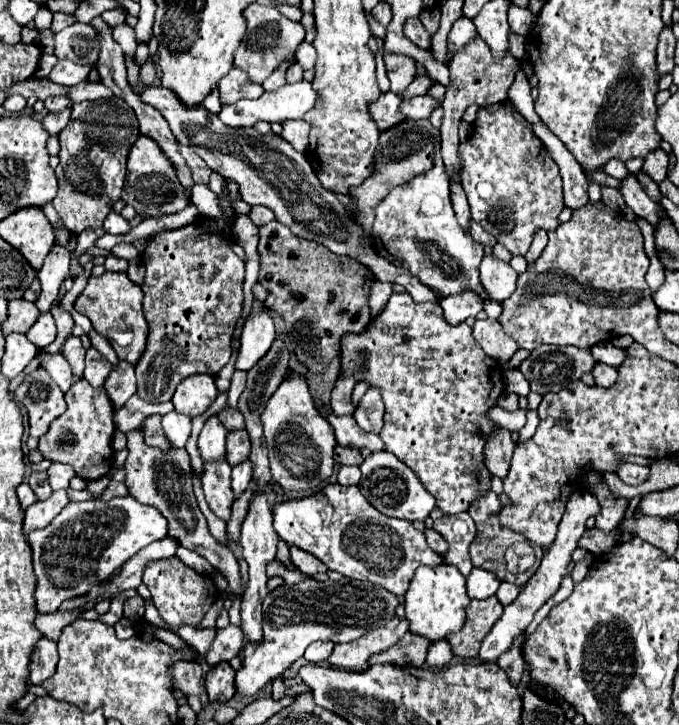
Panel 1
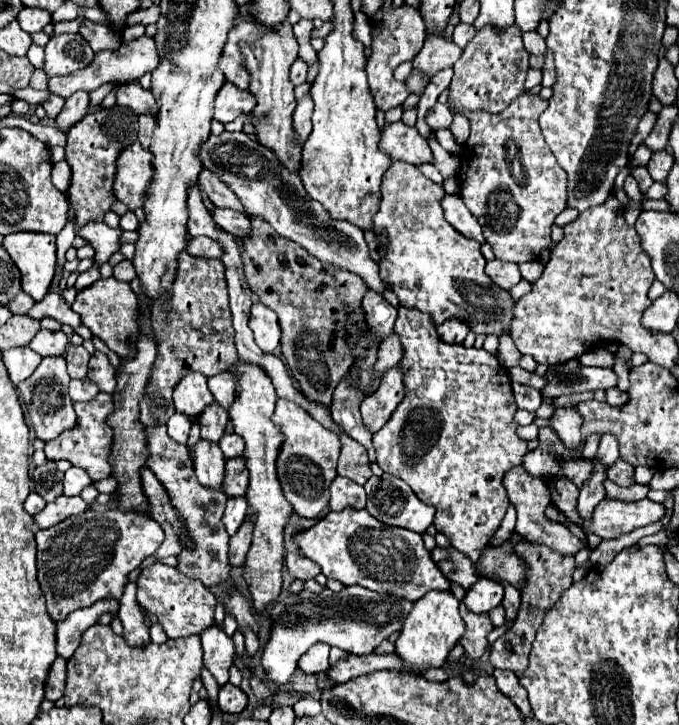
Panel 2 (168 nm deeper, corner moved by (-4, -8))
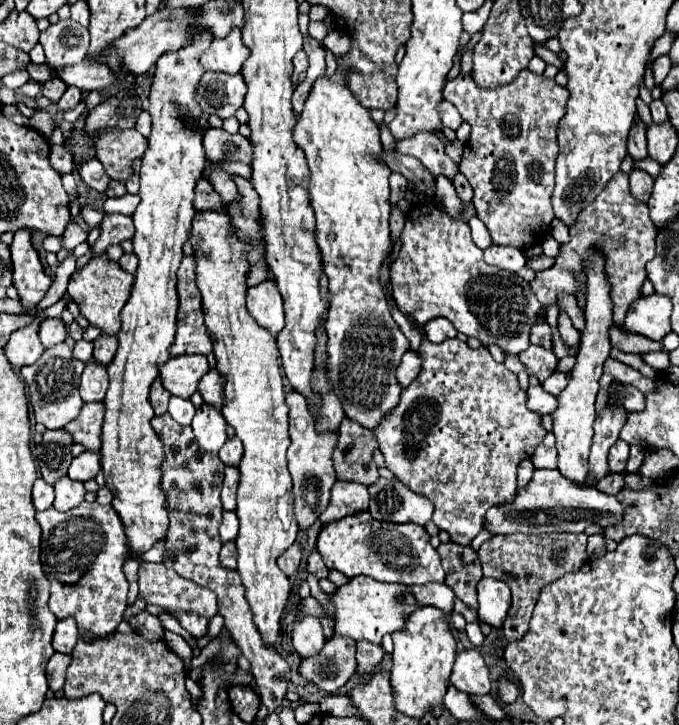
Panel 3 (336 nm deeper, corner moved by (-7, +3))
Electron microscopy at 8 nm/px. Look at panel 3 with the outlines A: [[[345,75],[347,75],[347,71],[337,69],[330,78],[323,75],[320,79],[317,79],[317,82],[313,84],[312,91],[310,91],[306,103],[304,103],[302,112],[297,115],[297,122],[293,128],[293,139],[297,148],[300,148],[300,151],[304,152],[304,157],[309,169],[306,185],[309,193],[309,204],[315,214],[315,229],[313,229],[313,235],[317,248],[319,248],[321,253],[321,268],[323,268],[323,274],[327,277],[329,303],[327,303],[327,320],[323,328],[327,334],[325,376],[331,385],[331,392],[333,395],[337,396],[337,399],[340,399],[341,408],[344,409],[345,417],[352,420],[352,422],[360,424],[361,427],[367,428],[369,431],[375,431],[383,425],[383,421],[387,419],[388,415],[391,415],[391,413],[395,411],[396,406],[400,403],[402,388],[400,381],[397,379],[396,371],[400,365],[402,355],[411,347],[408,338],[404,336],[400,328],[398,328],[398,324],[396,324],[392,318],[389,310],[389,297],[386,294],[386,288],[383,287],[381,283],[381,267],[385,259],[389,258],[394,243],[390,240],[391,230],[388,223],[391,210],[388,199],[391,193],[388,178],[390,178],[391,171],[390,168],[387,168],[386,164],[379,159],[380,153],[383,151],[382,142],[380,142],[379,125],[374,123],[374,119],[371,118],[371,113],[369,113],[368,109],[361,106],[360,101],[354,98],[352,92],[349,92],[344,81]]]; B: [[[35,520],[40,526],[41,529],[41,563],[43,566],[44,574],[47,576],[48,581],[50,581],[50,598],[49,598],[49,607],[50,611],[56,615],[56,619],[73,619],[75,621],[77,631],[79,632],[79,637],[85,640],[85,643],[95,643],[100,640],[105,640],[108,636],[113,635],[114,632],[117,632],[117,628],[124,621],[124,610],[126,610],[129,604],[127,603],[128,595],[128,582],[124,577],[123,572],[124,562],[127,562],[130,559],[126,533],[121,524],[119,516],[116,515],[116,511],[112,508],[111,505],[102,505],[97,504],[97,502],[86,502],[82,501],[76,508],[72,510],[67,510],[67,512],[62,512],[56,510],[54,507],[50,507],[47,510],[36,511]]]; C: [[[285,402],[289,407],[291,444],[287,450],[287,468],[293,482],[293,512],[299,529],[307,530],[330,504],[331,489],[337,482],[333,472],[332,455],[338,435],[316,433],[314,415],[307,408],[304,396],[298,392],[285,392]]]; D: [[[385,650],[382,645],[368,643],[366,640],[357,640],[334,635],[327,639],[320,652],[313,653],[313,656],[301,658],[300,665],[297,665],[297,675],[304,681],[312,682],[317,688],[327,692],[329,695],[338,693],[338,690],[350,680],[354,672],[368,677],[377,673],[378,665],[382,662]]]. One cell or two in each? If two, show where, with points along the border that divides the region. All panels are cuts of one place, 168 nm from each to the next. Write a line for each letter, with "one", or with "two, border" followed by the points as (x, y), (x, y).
A: one
B: one
C: one
D: two, border (355, 641), (354, 657), (356, 660), (356, 670)

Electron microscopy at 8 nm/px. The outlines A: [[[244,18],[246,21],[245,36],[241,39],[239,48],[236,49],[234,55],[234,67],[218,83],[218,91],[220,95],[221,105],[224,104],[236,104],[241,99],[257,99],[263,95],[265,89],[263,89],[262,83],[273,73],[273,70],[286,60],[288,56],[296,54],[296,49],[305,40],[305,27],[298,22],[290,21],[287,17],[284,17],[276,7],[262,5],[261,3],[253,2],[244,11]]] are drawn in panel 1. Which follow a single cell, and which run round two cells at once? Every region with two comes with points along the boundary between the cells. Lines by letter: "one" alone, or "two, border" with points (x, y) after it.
A: two, border (234, 67), (240, 68), (254, 82), (261, 84)

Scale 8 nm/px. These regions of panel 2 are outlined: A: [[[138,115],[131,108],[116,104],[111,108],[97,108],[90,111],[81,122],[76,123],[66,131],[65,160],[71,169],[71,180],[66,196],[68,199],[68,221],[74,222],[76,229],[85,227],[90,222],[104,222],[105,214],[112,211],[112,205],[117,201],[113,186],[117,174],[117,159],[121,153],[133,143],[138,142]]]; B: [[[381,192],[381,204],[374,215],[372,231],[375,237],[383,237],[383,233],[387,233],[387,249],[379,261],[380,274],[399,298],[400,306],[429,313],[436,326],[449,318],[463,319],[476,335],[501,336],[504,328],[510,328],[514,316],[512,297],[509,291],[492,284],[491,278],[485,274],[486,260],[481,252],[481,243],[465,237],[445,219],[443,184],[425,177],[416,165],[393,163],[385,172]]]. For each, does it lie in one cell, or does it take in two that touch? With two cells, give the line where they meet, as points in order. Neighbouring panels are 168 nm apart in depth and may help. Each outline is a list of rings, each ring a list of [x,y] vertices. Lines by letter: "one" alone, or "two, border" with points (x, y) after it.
A: one
B: one

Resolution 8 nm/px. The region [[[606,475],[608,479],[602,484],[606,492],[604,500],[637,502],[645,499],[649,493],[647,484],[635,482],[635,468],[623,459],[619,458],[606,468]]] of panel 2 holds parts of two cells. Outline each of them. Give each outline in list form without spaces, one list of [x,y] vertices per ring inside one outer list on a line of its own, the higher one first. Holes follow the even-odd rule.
[[[620,458],[606,468],[606,475],[610,481],[621,487],[631,487],[636,484],[635,468]]]
[[[609,478],[602,484],[605,488],[604,500],[617,500],[618,502],[637,502],[645,499],[650,488],[647,484],[636,483],[631,487],[621,487],[610,481]]]

